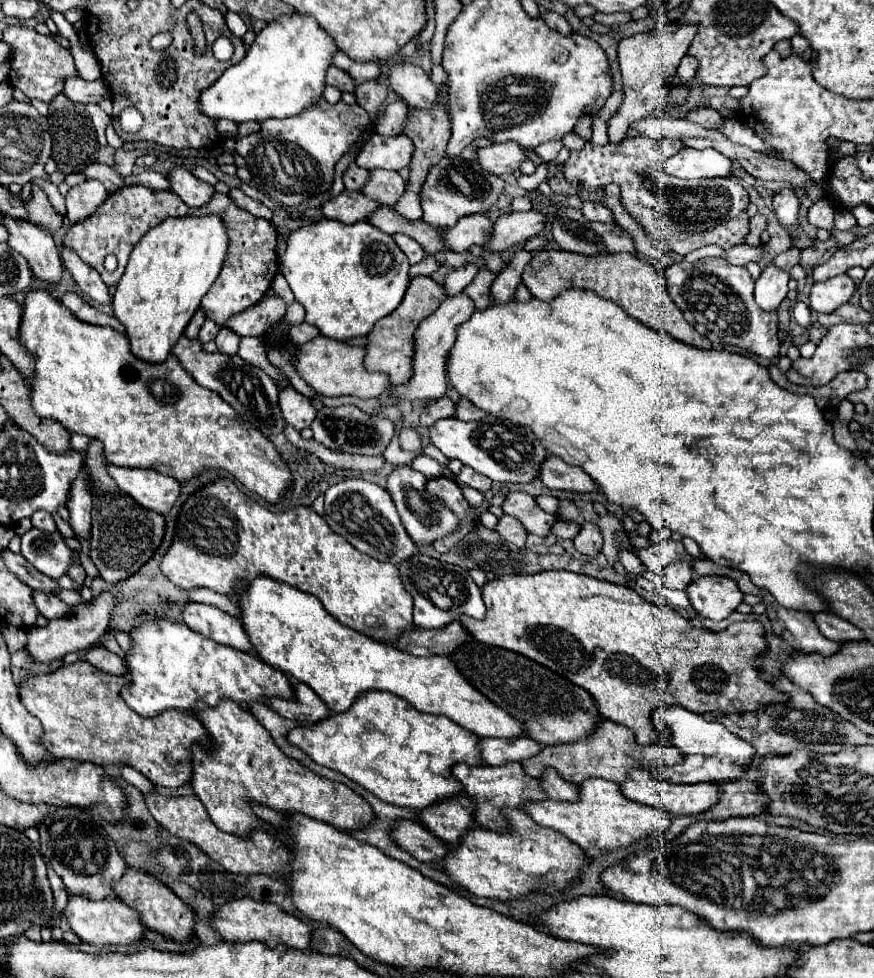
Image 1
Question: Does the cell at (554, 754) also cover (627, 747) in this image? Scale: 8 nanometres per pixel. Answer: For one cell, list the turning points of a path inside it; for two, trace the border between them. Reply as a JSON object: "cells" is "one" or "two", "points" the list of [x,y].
{"cells":"one","points":[[562,750],[606,734]]}

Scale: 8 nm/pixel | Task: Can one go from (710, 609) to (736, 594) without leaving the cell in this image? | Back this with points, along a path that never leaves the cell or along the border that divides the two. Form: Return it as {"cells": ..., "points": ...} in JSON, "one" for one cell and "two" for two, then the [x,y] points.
{"cells":"one","points":[[718,609]]}

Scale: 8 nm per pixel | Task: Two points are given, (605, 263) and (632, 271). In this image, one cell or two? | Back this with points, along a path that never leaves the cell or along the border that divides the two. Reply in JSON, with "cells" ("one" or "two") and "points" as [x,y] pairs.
{"cells":"one","points":[[618,266]]}

